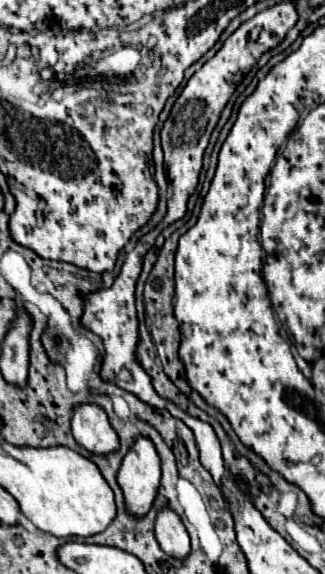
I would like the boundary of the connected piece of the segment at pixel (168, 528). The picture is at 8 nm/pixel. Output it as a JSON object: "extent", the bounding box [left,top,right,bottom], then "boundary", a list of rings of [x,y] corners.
{"extent":[156,508,190,558],"boundary":[[[168,508],[158,512],[156,540],[160,548],[172,558],[186,558],[190,554],[190,536],[178,514]]]}

